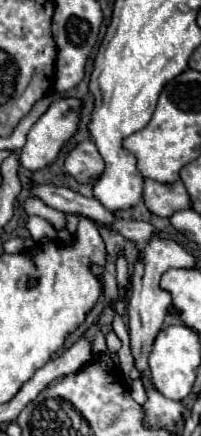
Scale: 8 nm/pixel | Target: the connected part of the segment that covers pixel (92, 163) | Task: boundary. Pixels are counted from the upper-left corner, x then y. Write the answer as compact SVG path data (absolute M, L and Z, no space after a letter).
M91 140L79 142L65 156L65 170L79 182L93 182L103 172L103 166L103 158Z

